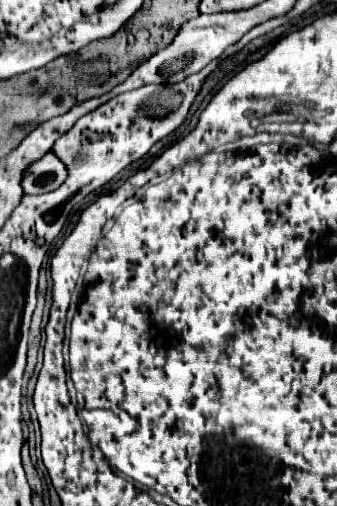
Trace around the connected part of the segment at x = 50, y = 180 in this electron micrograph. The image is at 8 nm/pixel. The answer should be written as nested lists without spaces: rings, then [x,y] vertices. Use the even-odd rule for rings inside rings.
[[[48,152],[40,162],[32,164],[26,170],[26,176],[22,180],[22,188],[26,194],[52,192],[60,184],[64,184],[66,176],[68,176],[68,170],[62,164],[62,160],[54,152]]]

